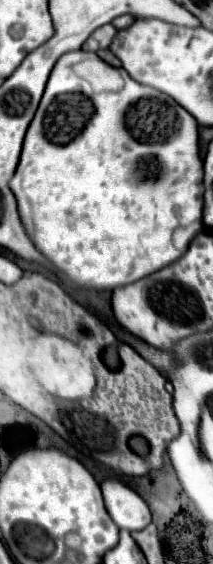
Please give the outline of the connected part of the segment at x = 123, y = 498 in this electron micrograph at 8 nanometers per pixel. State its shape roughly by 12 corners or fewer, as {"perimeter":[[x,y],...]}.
{"perimeter":[[116,479],[102,487],[106,511],[120,529],[152,521],[148,505]]}

